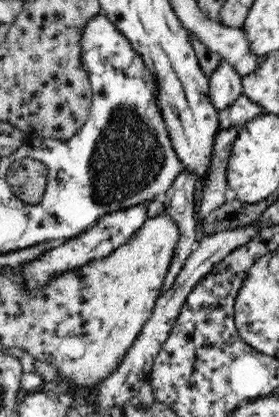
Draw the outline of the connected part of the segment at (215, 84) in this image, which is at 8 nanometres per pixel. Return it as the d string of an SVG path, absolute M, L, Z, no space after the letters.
M222 60L218 68L208 78L208 98L216 112L227 109L240 98L242 92L240 76L236 70Z

